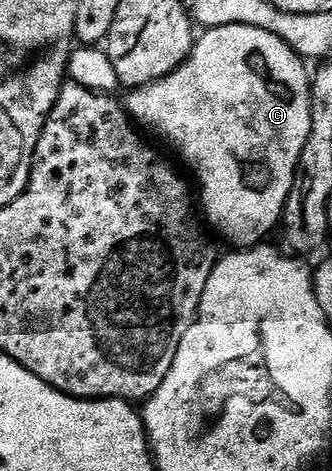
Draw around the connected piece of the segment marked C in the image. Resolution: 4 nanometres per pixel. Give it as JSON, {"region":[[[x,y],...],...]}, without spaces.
{"region":[[[219,26],[206,28],[201,34],[191,55],[174,73],[132,90],[123,104],[142,130],[150,129],[163,140],[173,141],[189,160],[201,184],[199,205],[204,220],[209,220],[233,244],[230,246],[252,247],[268,238],[265,236],[269,228],[276,221],[278,224],[285,212],[297,164],[303,147],[307,147],[307,135],[311,135],[311,73],[305,70],[306,62],[282,38],[259,27]]]}

